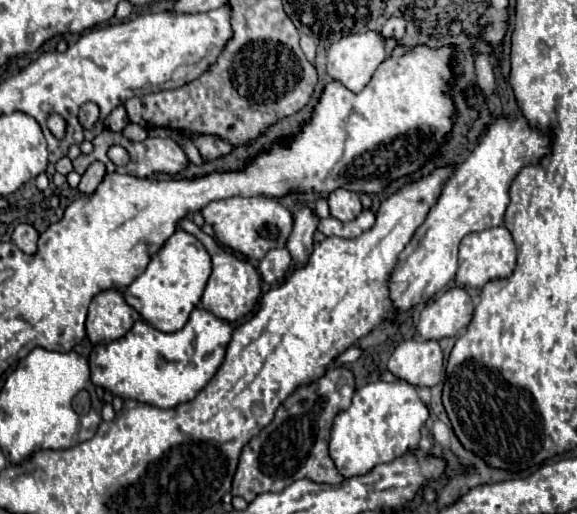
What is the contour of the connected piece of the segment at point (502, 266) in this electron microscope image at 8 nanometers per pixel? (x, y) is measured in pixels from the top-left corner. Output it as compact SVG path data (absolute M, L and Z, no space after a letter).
M504 225L480 231L480 233L470 233L462 239L460 243L460 253L458 253L458 273L456 273L456 283L462 287L472 287L472 289L482 289L490 279L502 279L508 277L516 267L516 245L510 235L510 231Z

